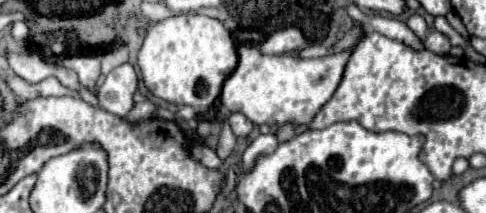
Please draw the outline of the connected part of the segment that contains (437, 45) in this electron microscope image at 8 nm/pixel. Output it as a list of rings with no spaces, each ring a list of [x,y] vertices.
[[[434,30],[434,32],[430,32],[430,34],[426,36],[424,48],[430,50],[430,52],[434,52],[434,54],[448,54],[450,42],[448,42],[448,38],[446,38],[444,34],[440,34],[440,32]]]

